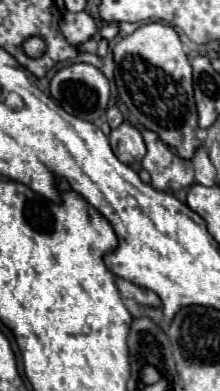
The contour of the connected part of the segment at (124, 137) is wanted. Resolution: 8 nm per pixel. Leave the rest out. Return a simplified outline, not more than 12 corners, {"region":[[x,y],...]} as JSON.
{"region":[[128,121],[110,133],[114,155],[126,165],[146,155],[142,131]]}

